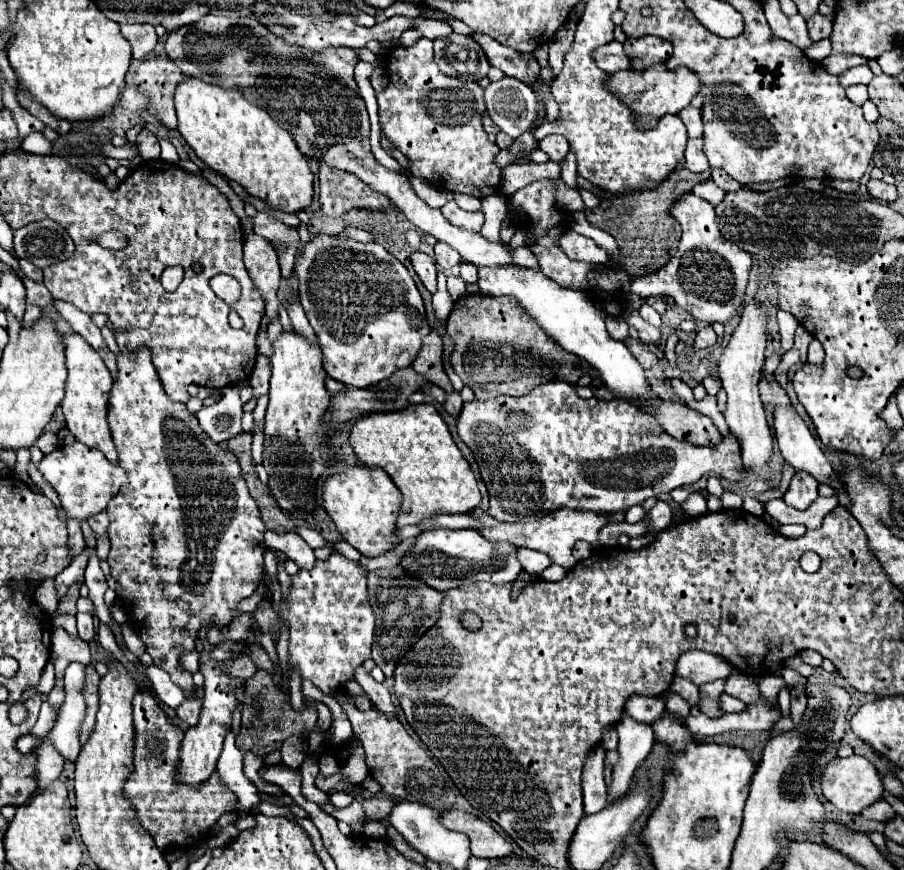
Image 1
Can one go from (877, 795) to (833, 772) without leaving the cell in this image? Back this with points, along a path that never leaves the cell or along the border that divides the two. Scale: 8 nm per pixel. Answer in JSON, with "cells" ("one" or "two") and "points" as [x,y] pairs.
{"cells":"one","points":[[875,788]]}

